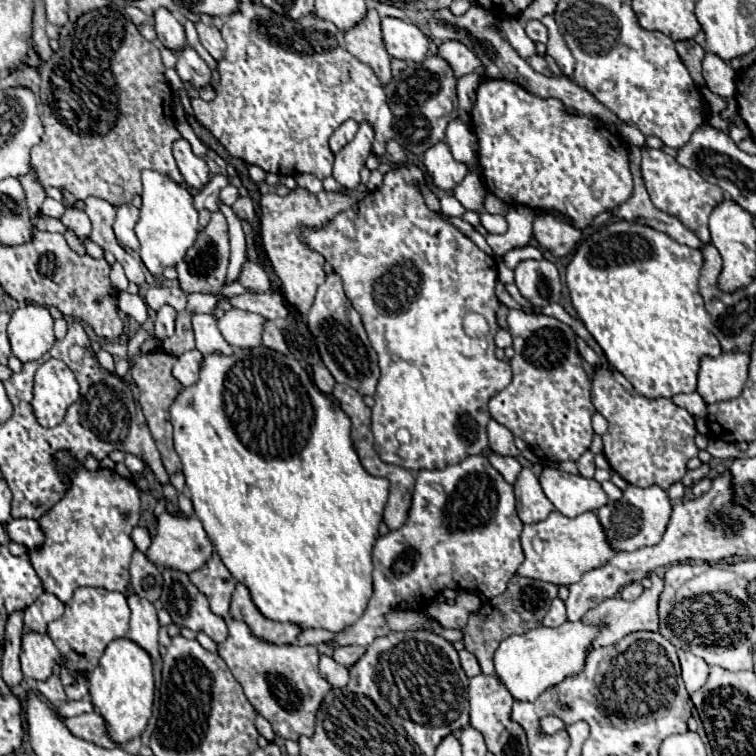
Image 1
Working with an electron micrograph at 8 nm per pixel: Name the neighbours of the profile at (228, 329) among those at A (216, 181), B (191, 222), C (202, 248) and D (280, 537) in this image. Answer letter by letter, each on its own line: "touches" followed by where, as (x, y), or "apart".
A: apart
B: apart
C: apart
D: touches (248, 347)

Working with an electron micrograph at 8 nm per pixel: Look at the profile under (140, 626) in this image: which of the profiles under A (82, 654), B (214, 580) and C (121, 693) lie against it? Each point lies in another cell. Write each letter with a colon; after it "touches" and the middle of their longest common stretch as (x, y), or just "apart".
A: touches (130, 614)
B: apart
C: touches (141, 647)

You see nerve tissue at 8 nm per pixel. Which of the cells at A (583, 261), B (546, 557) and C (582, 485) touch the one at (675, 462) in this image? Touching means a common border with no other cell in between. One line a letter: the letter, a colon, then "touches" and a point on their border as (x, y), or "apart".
A: touches (634, 388)
B: apart
C: apart

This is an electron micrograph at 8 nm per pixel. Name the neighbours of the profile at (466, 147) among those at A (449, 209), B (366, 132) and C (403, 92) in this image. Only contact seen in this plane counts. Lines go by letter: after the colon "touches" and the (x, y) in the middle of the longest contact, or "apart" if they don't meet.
A: apart
B: apart
C: touches (446, 126)

